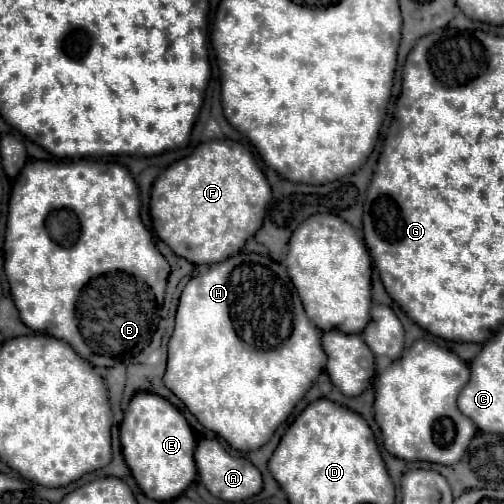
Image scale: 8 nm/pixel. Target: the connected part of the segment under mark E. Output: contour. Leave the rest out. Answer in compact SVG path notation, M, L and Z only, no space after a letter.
M151 392L135 394L120 425L120 441L125 462L147 498L159 502L175 500L195 480L197 468L193 464L193 430L183 414L165 398Z

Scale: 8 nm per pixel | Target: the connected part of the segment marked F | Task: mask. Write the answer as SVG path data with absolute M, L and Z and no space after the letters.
M211 140L195 148L191 156L170 164L153 184L151 190L151 218L157 236L181 258L191 264L215 264L241 252L249 236L253 236L263 224L267 202L271 200L271 188L259 168L255 156L235 140Z

